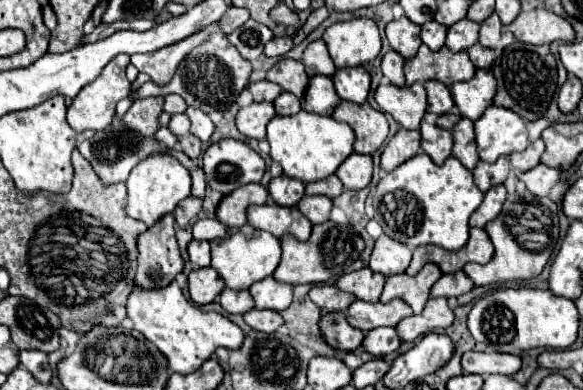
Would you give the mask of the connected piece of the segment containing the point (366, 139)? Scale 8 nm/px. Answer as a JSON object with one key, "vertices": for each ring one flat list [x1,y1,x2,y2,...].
{"vertices":[[342,100,334,114,334,120,346,122,352,130,356,126,356,152,358,154,374,154,388,136,388,120,384,112,374,110,368,102,366,104,352,104]]}

